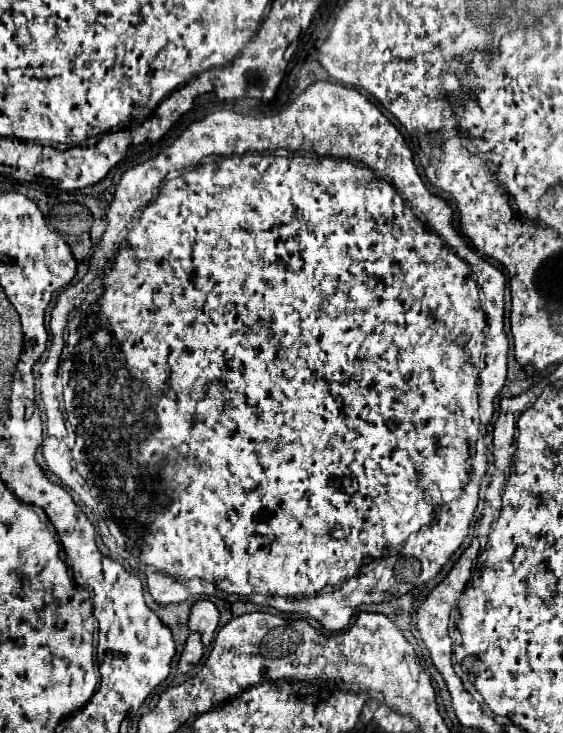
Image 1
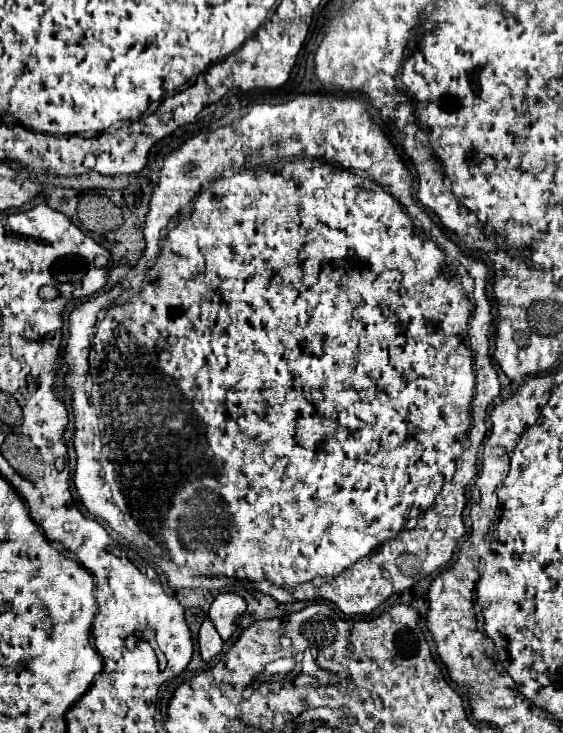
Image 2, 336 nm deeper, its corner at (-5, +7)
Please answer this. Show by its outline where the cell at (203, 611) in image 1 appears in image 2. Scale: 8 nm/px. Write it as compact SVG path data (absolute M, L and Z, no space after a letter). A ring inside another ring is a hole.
M219 593L209 609L209 619L213 621L217 633L223 641L227 641L237 629L237 621L245 613L247 603L237 593Z

